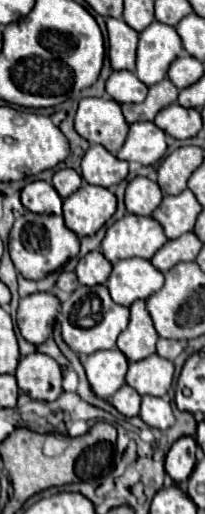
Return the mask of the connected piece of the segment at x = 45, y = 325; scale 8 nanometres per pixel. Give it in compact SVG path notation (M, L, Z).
M38 293L20 299L16 317L20 335L36 347L42 345L52 335L58 309L60 299L50 293Z

